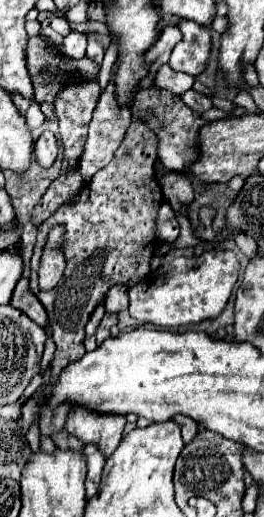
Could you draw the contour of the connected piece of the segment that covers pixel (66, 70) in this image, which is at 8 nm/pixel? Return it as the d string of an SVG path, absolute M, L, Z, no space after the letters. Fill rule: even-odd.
M45 35L29 37L29 41L27 41L27 69L29 69L29 77L33 81L33 87L35 87L33 97L37 103L55 103L57 91L61 91L61 87L65 87L65 83L81 79L81 75L93 75L95 79L99 75L99 65L91 57L85 55L83 59L67 59L65 55L59 53L57 45Z

